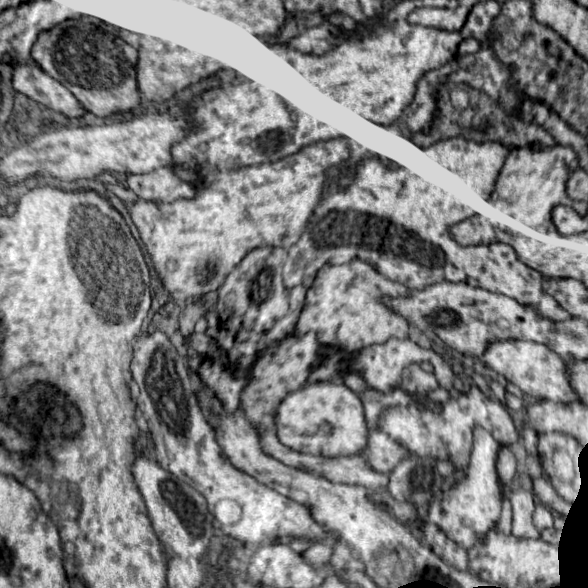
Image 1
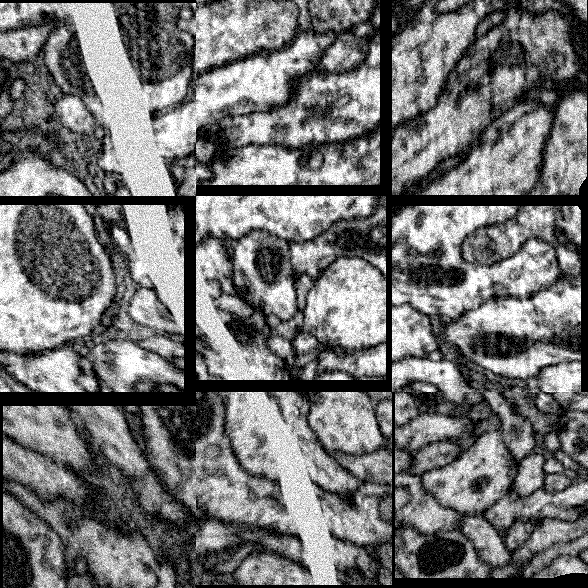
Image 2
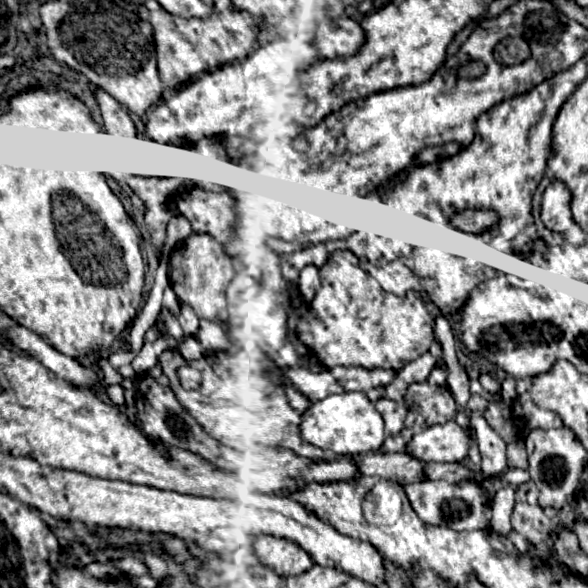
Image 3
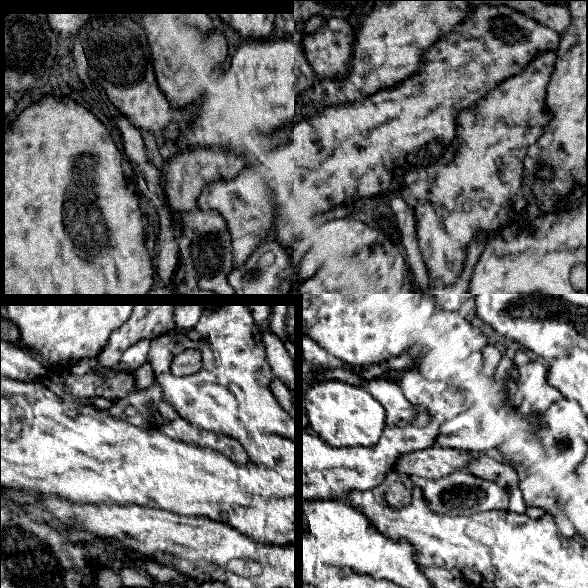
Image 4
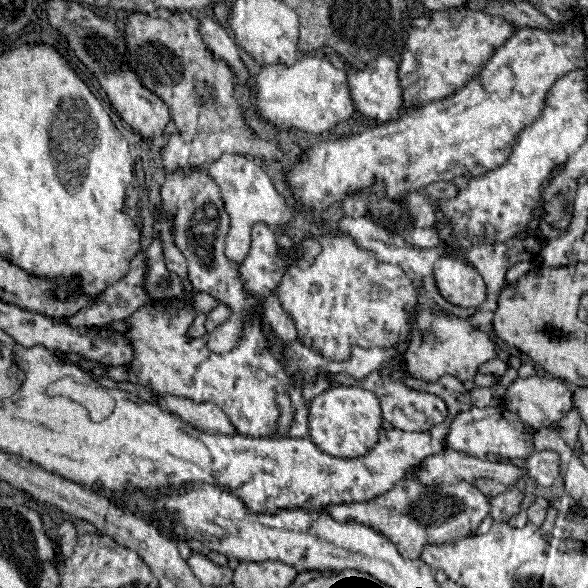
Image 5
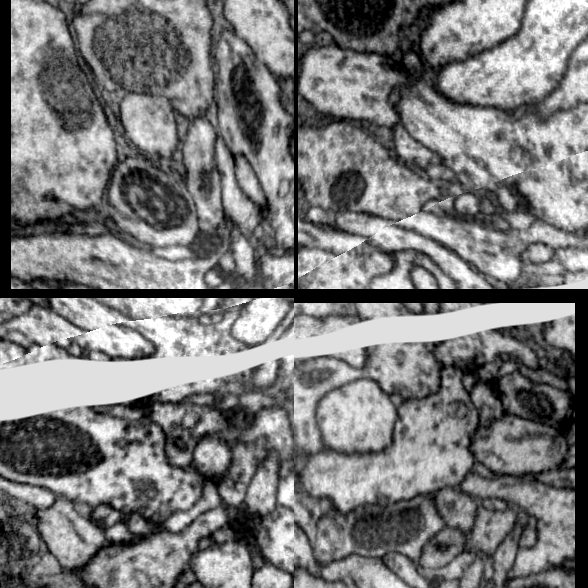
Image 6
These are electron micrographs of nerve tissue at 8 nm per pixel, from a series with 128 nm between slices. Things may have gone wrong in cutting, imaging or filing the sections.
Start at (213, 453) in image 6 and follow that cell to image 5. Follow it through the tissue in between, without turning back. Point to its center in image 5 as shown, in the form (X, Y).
(206, 417)

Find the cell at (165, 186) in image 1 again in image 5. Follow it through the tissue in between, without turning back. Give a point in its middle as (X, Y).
(249, 195)

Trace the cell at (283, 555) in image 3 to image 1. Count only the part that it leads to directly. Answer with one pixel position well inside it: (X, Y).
(275, 567)

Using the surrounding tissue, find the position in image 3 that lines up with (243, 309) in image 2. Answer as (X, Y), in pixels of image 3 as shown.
(228, 352)

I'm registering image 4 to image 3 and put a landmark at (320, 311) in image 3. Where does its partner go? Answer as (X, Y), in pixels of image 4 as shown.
(315, 293)

